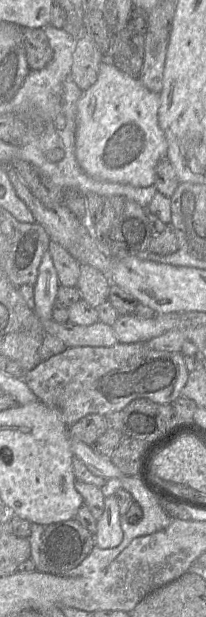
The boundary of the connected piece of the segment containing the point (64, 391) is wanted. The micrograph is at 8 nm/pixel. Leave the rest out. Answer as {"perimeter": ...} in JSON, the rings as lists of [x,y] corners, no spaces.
{"perimeter":[[[118,342],[111,347],[69,347],[41,361],[34,369],[25,372],[22,379],[39,401],[57,410],[64,423],[71,426],[89,414],[105,416],[122,411],[131,401],[139,398],[146,398],[158,405],[171,404],[181,396],[188,377],[189,371],[180,352],[158,351],[150,348],[146,342]]]}

